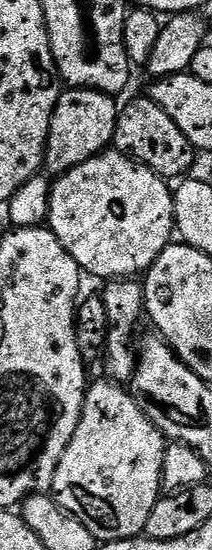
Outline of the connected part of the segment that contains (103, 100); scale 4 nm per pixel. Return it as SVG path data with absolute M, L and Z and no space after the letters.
M76 87L63 90L61 97L58 98L56 109L52 113L52 125L50 126L48 145L46 146L44 167L47 172L51 171L51 176L62 175L76 165L102 154L115 142L114 131L118 127L120 107L119 104L114 103L117 103L115 96L108 95L104 91L95 91L93 87Z

